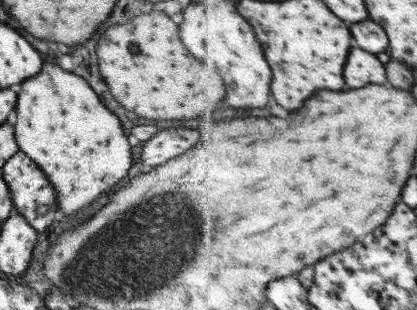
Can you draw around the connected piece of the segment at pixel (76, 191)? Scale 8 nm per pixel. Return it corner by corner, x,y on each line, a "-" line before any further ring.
43,64
39,76
23,80
16,94
15,108
12,113
13,134
18,151
23,152
43,172
55,190
57,209
65,218
83,214
93,200
109,192
113,186
125,178
131,168
131,150
119,120
99,102
93,90
83,78
63,72
57,64

